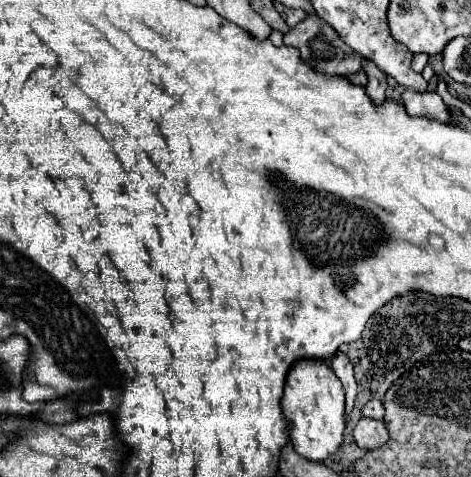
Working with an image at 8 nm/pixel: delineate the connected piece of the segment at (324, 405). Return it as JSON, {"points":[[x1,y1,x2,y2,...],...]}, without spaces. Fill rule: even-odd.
{"points":[[303,359,291,365,285,379,281,413,289,423,289,439,295,451,305,459,323,461,339,451,345,429,345,393,327,361]]}

